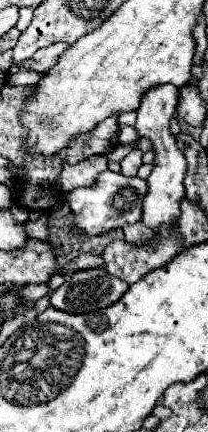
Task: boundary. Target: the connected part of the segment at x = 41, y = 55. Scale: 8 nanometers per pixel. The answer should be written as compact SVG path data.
M56 42L52 46L46 46L42 50L38 50L30 60L22 62L20 66L26 66L26 68L32 68L36 72L48 72L50 68L54 68L54 64L58 62L58 56L62 56L62 52L66 52L66 48L70 48L70 44L62 44L62 42Z

